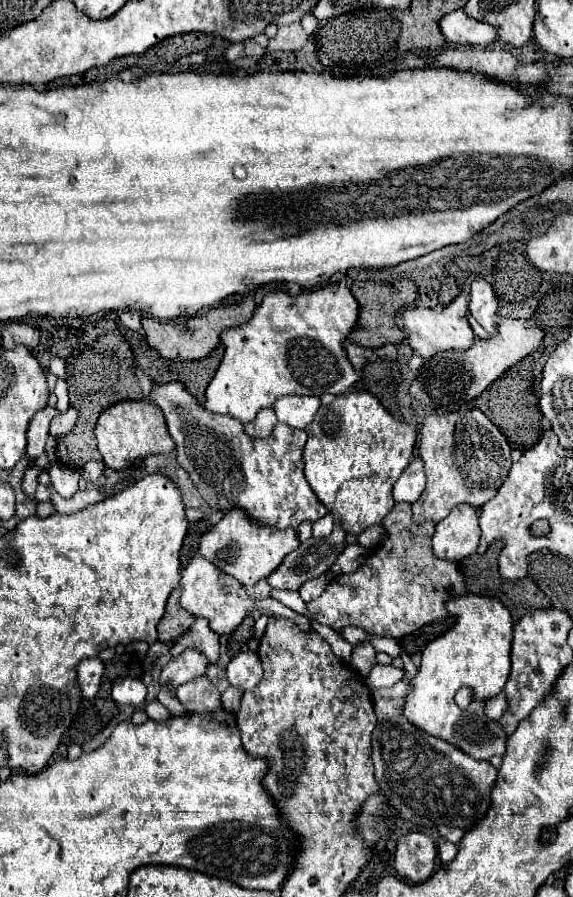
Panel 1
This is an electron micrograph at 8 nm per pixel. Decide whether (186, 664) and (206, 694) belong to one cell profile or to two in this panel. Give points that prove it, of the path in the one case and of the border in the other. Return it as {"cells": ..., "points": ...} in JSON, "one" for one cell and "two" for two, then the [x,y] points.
{"cells":"two","points":[[173,689],[179,687],[179,685],[184,685],[185,683],[195,680],[196,678],[206,675]]}

